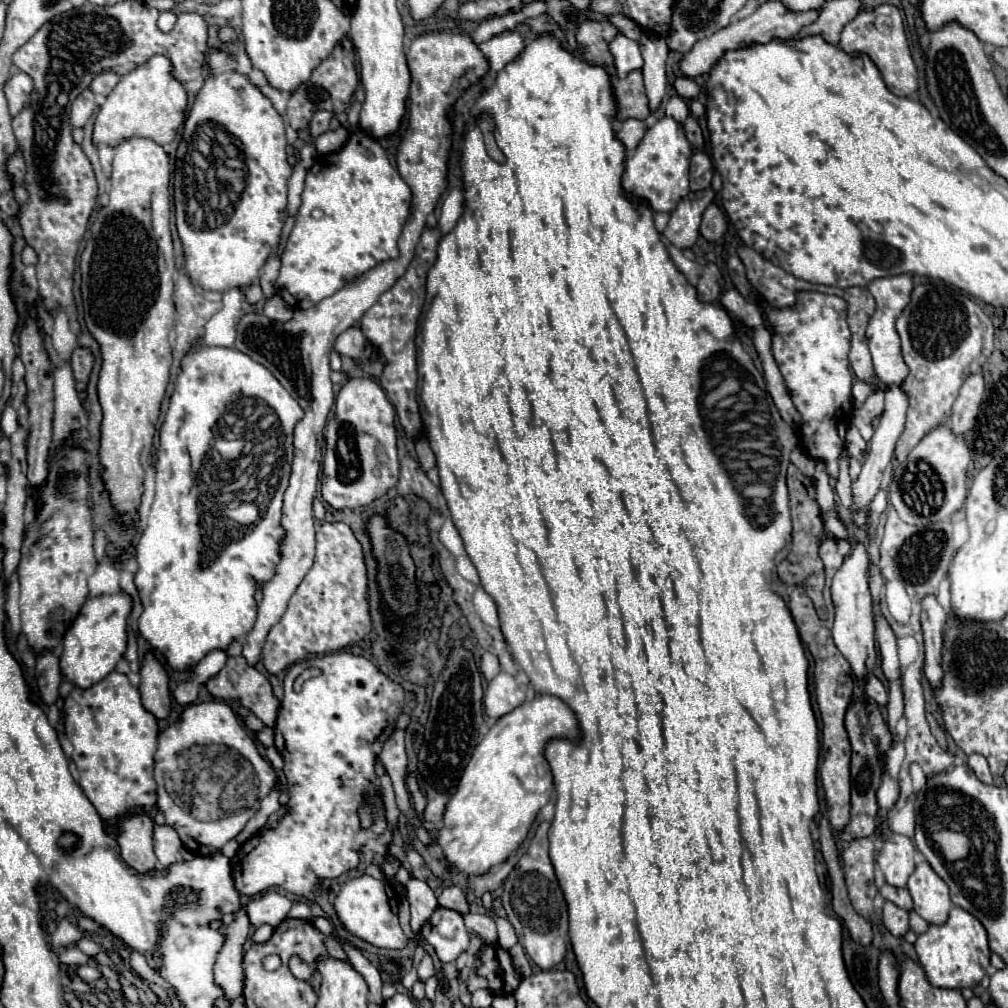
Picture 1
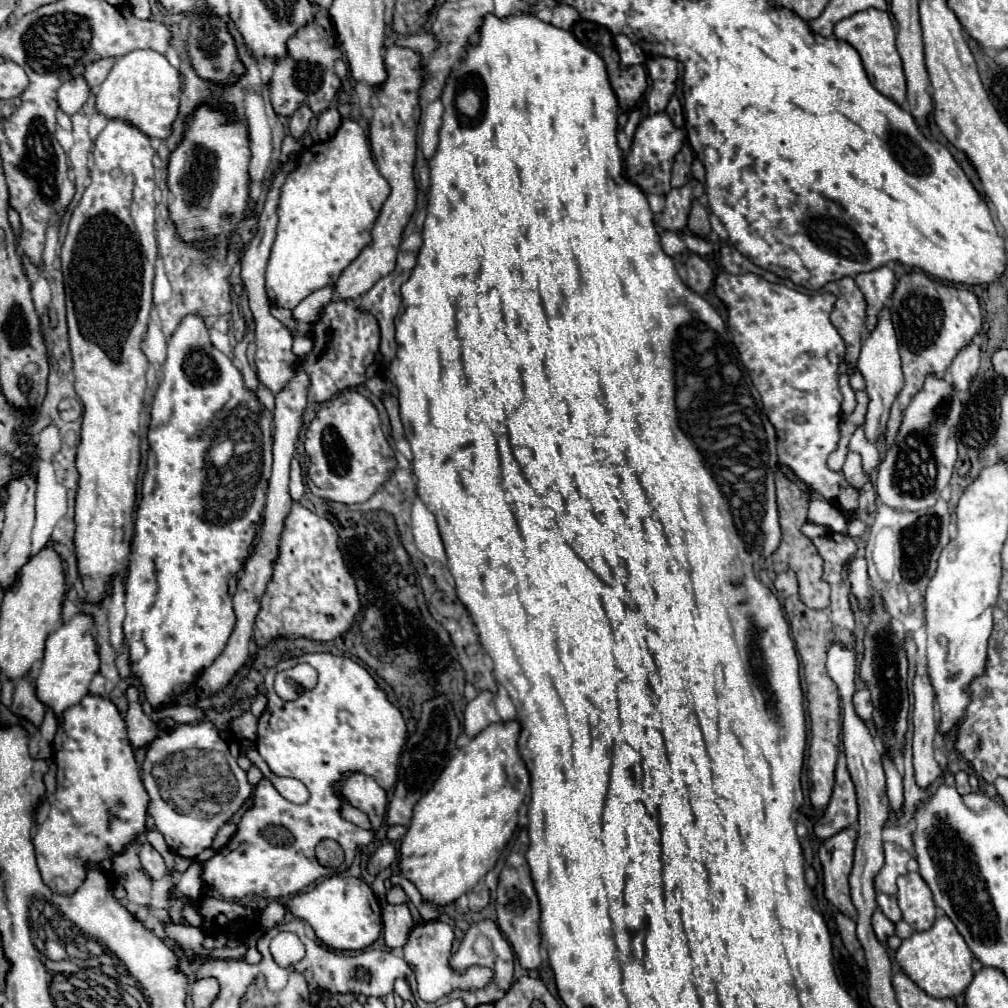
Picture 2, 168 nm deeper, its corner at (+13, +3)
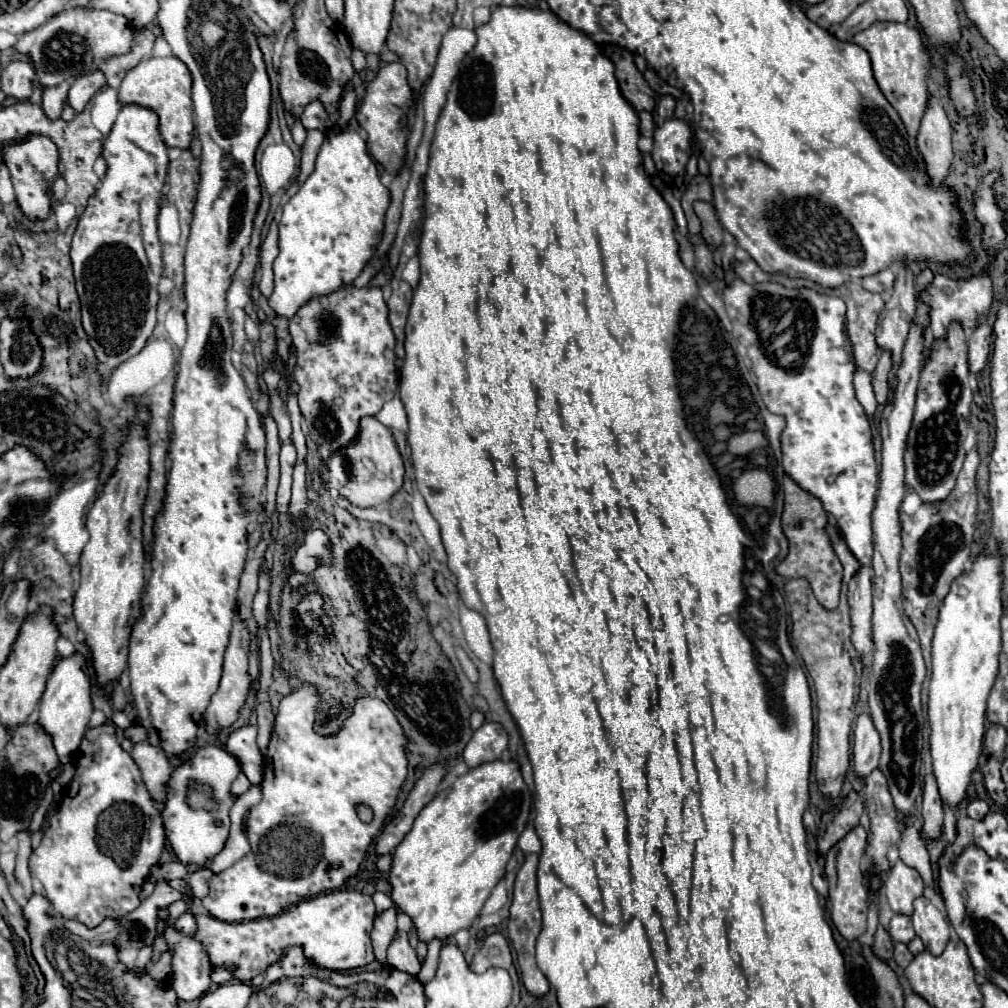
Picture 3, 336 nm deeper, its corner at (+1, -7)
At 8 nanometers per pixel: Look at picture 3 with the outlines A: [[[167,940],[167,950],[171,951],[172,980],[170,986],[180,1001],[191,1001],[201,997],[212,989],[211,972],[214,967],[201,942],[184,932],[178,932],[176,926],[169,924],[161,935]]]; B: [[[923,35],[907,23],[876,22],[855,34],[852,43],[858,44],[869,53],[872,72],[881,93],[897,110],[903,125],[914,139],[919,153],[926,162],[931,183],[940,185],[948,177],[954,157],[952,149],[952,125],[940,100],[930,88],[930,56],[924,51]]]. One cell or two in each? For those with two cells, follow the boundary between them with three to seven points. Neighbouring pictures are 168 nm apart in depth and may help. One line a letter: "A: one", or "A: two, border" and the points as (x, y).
A: one
B: two, border (931, 92), (927, 96), (927, 103), (919, 121), (915, 138)

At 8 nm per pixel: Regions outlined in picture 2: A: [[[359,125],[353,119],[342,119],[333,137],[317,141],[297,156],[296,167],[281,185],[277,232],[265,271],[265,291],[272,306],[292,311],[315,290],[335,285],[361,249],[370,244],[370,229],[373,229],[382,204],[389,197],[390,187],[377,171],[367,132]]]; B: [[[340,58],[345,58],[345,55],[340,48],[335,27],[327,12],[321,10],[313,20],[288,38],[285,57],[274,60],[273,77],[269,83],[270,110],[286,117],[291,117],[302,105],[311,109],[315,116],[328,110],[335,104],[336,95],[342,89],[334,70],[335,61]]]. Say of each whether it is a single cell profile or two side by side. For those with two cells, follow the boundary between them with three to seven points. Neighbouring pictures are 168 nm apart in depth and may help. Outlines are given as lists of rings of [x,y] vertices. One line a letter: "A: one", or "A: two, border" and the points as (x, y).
A: one
B: one

